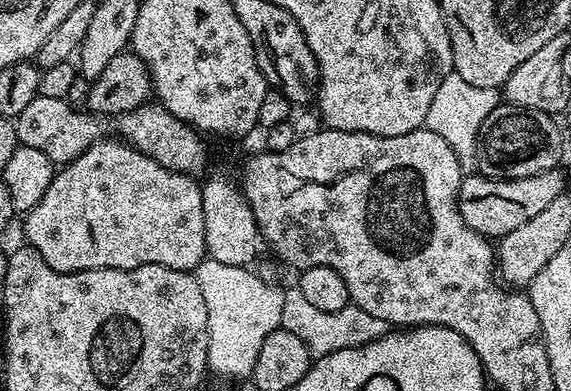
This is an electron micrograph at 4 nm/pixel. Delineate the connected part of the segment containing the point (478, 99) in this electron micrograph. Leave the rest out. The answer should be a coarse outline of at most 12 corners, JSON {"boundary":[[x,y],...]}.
{"boundary":[[453,70],[425,125],[446,138],[458,166],[476,172],[476,135],[501,103],[499,89]]}

